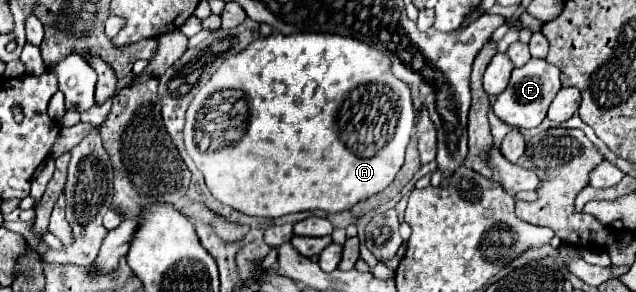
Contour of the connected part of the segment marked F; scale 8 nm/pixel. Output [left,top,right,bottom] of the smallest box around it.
[492,58,562,128]

